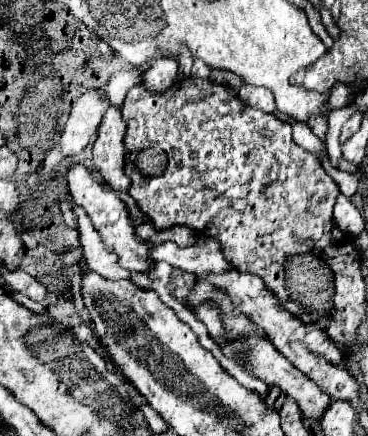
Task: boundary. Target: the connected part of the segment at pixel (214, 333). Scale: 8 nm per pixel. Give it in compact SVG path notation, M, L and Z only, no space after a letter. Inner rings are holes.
M207 304L205 308L201 308L201 312L193 312L209 330L209 336L215 340L217 336L221 336L221 312L217 312L217 308L213 308L213 304Z

